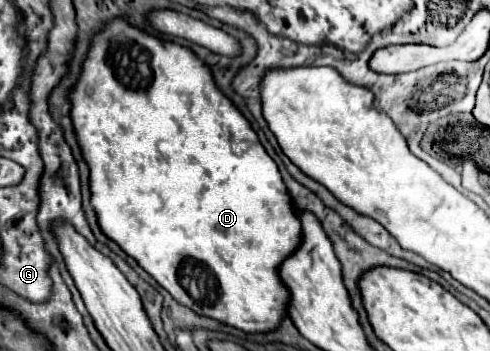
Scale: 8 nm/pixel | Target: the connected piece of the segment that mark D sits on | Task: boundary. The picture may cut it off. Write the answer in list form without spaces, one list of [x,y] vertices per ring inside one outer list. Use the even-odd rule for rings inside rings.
[[[115,19],[95,35],[89,57],[83,63],[81,81],[75,85],[71,93],[71,103],[73,103],[71,117],[75,133],[83,149],[83,157],[91,169],[91,205],[97,213],[101,231],[109,239],[113,239],[129,257],[133,257],[165,291],[169,291],[169,295],[177,303],[189,307],[191,311],[211,317],[229,327],[237,327],[239,331],[251,335],[271,333],[279,329],[281,321],[289,315],[287,309],[291,301],[289,289],[279,277],[279,267],[285,261],[285,257],[291,257],[301,247],[303,227],[297,217],[293,197],[289,195],[289,189],[279,175],[277,163],[267,155],[249,121],[215,87],[209,67],[205,67],[205,63],[201,63],[191,49],[147,35],[131,27],[125,19]]]

